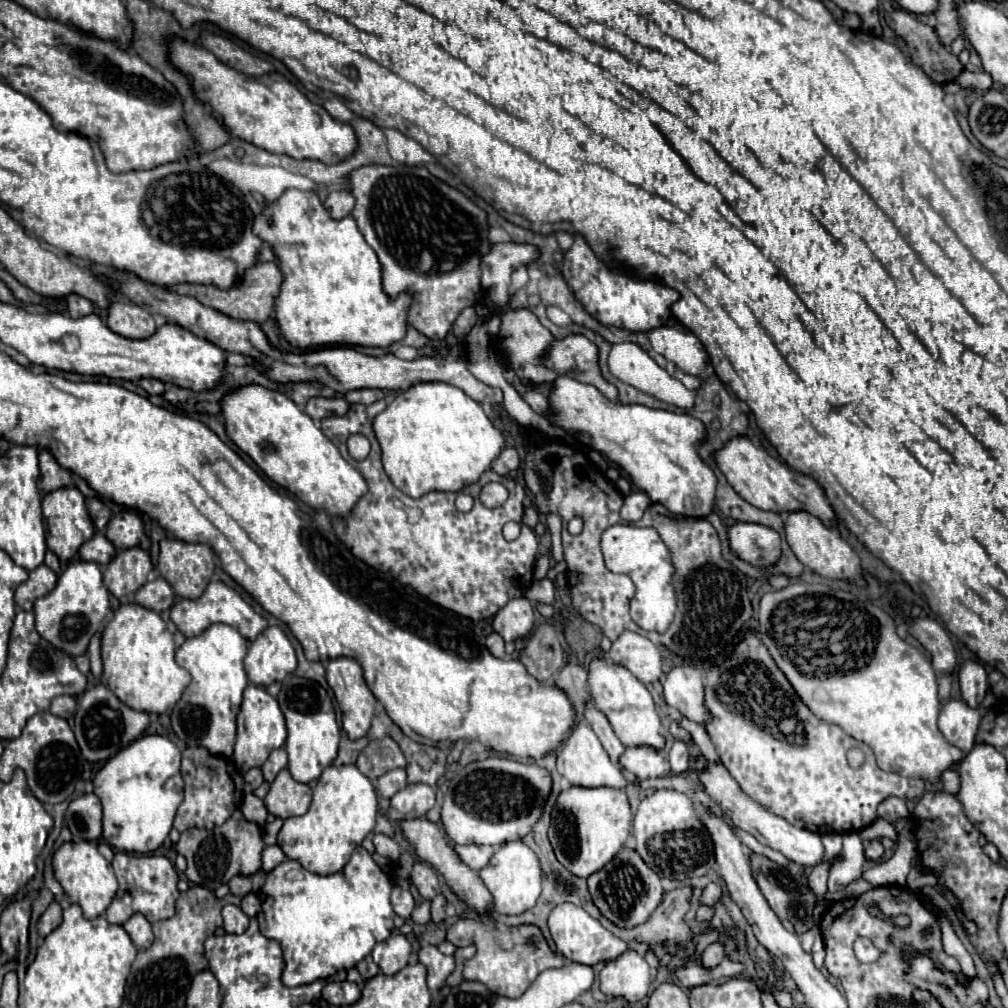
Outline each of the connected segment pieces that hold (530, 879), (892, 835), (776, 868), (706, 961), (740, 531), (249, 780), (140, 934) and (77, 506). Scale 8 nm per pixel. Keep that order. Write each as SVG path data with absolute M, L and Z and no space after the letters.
M513 840L495 848L495 856L489 860L487 868L479 872L481 880L493 894L493 910L499 914L523 914L537 904L541 896L541 864L537 854L523 844L521 840Z
M877 818L873 824L860 830L859 835L863 840L881 839L883 837L888 837L895 842L898 840L896 837L898 833L893 825L882 818Z
M753 854L753 856L751 856L751 866L753 866L755 880L757 880L757 884L759 884L761 892L763 892L763 896L765 896L765 900L769 902L769 906L773 908L773 912L775 912L781 920L789 920L789 922L795 926L795 932L797 932L799 936L805 934L805 932L809 932L809 930L813 930L813 928L817 926L815 920L813 920L813 910L815 910L815 906L817 906L817 896L815 896L815 892L811 892L807 886L803 886L803 884L799 884L797 880L793 880L791 874L789 874L783 866L771 862L771 860L765 858L765 856Z
M711 944L707 946L703 952L701 952L701 966L711 970L715 966L719 966L719 962L725 958L725 952L723 952L723 946L721 944Z
M737 522L727 530L727 534L731 550L741 560L757 568L765 568L779 558L781 538L773 528L767 528L763 524Z
M251 768L249 772L243 774L243 780L245 780L245 792L253 792L253 790L257 790L257 788L263 784L261 768Z
M139 914L131 916L131 920L127 920L123 924L123 928L131 936L131 940L137 948L149 948L151 946L153 932L151 932L151 924L147 922L145 916L139 916Z
M73 486L73 488L59 488L53 490L49 494L45 494L43 498L43 518L47 524L47 546L51 552L57 554L57 558L61 562L69 562L71 558L77 556L79 548L83 542L91 540L95 534L95 526L91 522L91 516L85 508L85 500L83 494Z

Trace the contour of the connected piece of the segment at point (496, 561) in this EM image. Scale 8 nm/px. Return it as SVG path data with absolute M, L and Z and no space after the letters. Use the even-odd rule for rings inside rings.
M377 400L369 406L349 404L345 416L331 416L321 420L323 434L339 448L341 456L351 466L359 468L369 484L367 496L359 500L347 520L331 520L335 534L339 540L343 540L355 558L363 560L379 572L393 574L401 584L409 584L431 602L471 620L495 616L497 610L501 610L511 600L511 586L529 586L537 560L537 538L529 526L523 526L519 538L513 542L507 542L501 534L509 520L521 520L523 516L523 486L511 478L487 470L475 484L467 486L467 494L471 494L475 500L471 512L467 514L455 508L455 492L429 492L419 500L403 494L399 488L395 488L381 466L381 450L371 428L373 418L383 412L385 406L385 400ZM351 434L363 434L371 442L371 452L361 462L347 454L345 442ZM493 480L507 486L509 500L499 508L485 508L479 500L479 492L487 482Z

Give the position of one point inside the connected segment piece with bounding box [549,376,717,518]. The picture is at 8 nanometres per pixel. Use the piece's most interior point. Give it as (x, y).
(657, 448)

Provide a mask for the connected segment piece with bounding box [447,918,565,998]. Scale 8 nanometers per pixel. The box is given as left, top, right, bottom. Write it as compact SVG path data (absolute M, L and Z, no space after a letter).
M459 918L449 930L447 940L455 946L475 946L477 952L465 962L463 976L471 982L485 984L491 992L507 998L519 998L531 982L547 968L561 968L565 964L563 956L557 956L537 926L515 926L499 930L493 922L481 918Z

